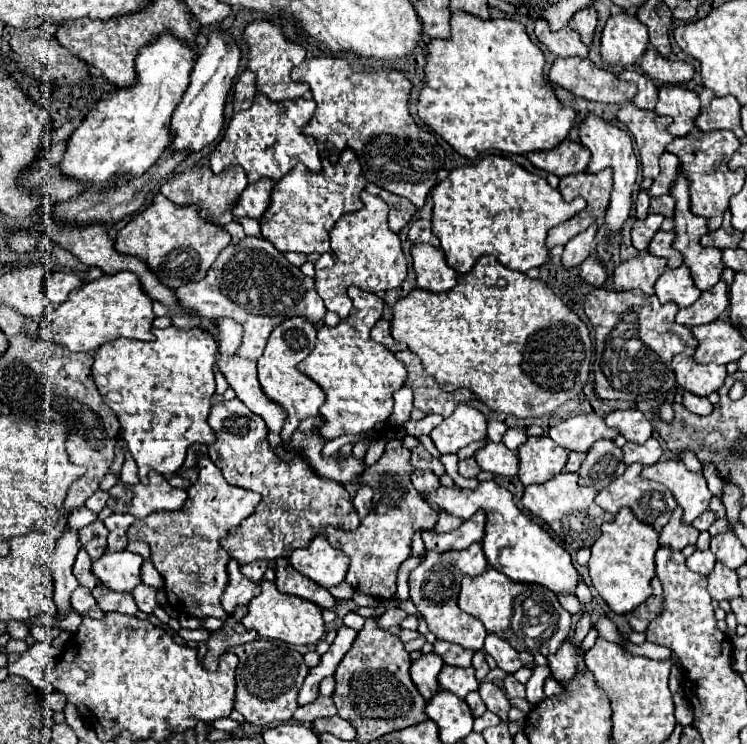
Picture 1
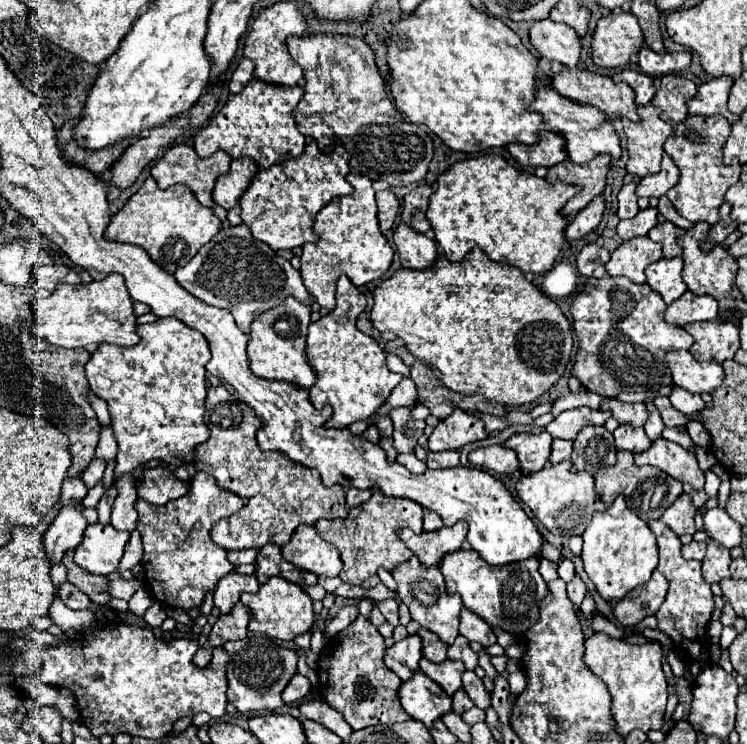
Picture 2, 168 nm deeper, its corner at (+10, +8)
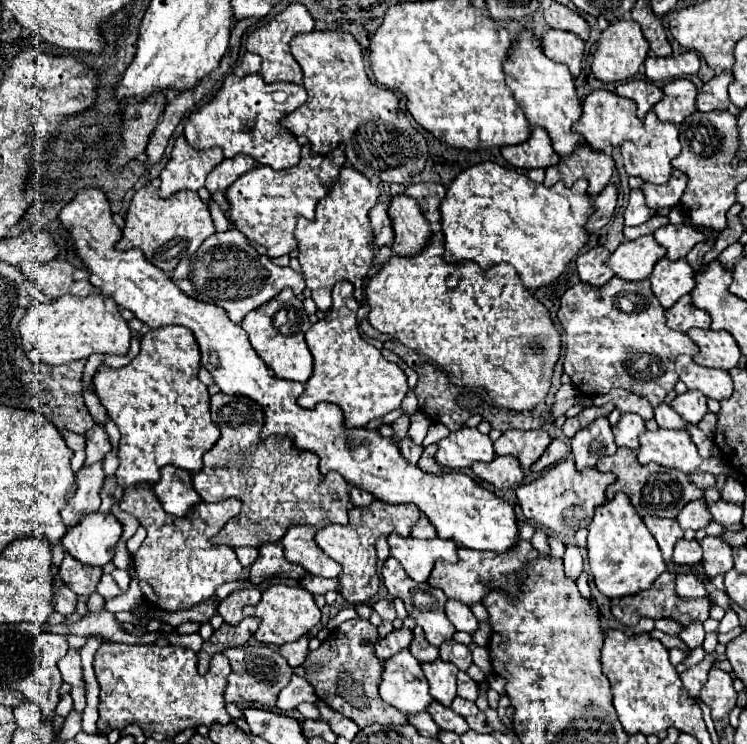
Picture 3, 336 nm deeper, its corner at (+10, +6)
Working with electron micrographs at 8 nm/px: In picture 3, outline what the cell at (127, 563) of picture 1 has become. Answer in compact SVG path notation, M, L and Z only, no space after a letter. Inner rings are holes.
M90 512L82 514L78 524L72 526L62 544L68 554L88 566L104 566L114 556L114 544L122 536L122 524L114 514Z

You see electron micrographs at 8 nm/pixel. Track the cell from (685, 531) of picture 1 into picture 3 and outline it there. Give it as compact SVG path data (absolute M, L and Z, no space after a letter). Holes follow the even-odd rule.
M700 498L700 500L694 500L690 504L686 504L682 508L682 512L676 516L678 524L682 526L682 530L700 530L700 528L706 528L714 518L710 516L708 512L708 506L706 506L706 500Z

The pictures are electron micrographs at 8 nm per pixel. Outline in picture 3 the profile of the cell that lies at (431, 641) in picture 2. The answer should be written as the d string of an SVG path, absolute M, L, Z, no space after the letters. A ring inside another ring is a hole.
M416 626L412 632L414 632L412 644L410 644L410 652L412 652L412 656L414 656L416 660L420 660L420 662L434 662L434 660L438 658L438 648L426 642L422 628Z

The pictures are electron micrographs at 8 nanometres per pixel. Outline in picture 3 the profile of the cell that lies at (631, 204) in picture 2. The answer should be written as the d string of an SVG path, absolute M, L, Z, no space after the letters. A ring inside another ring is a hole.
M632 190L628 208L624 212L624 224L626 226L640 226L640 224L648 222L652 216L656 216L656 210L646 206L644 194L640 190Z

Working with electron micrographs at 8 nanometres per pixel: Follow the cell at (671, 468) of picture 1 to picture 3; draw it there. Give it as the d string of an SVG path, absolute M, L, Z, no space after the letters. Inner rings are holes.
M662 430L656 432L642 432L640 448L638 448L638 462L658 462L662 466L676 468L684 474L698 472L700 454L696 444L690 440L686 430Z

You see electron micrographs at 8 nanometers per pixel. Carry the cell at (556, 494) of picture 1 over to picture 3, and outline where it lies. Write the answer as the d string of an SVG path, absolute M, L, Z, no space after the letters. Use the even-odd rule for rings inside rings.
M572 458L560 460L546 472L542 472L536 480L530 484L522 484L516 488L518 502L524 510L524 516L528 520L534 520L550 534L568 536L574 534L580 528L588 528L594 516L594 508L606 502L606 488L616 480L612 472L598 472L596 468L586 468L584 472L578 472Z

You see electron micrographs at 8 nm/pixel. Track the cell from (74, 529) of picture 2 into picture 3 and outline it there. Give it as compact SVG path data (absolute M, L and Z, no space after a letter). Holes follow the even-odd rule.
M102 460L92 466L82 466L78 472L78 488L72 492L72 496L66 502L66 508L62 508L62 520L68 528L80 518L84 512L96 512L100 508L100 488L104 484L104 470Z

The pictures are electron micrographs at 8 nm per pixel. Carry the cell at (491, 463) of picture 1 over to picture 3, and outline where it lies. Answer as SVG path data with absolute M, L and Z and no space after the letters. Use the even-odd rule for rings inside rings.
M496 456L490 464L476 462L472 470L480 480L496 488L512 488L514 484L520 484L524 478L522 466L514 456Z

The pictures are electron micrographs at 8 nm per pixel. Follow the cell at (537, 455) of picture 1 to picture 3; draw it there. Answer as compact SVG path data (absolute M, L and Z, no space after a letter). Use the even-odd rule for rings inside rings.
M506 430L496 442L496 454L510 454L520 460L522 468L528 470L548 448L550 436L544 430Z

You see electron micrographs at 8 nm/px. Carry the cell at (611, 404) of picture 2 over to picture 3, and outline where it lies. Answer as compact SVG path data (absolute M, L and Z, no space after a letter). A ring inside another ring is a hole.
M614 388L610 390L608 394L602 394L602 396L594 396L592 402L594 406L602 406L606 402L614 402L616 408L624 414L624 412L634 412L638 416L642 416L644 420L650 420L654 418L654 408L648 404L646 398L638 396L638 394L632 394L632 392L626 392L624 388Z

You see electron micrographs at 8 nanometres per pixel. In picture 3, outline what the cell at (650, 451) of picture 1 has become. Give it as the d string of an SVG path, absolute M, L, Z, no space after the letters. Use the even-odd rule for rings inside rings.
M622 414L612 430L616 436L616 446L628 446L632 450L638 450L638 436L646 432L646 426L638 414Z

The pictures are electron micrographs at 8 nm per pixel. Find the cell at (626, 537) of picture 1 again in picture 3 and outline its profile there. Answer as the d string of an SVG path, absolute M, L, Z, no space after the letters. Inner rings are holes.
M616 494L612 500L598 506L588 530L588 562L594 584L604 596L620 598L626 594L638 594L650 588L654 580L668 570L654 536L636 514L626 494Z

